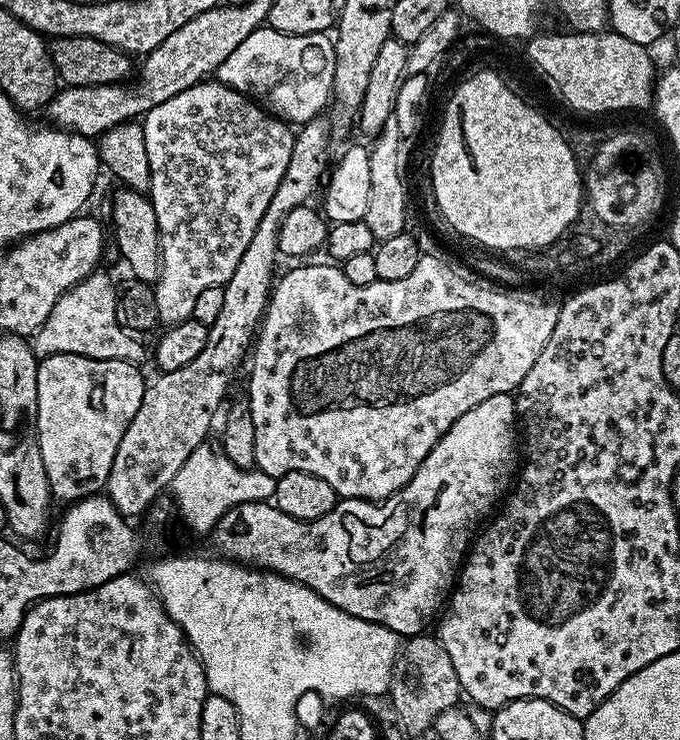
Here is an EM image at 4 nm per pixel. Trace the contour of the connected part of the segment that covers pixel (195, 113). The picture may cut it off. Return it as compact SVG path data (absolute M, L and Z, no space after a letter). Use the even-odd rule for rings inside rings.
M215 78L190 86L182 90L182 94L174 94L174 98L166 98L166 102L144 113L142 123L146 138L146 154L150 158L150 182L148 183L150 199L154 206L154 214L158 218L160 231L160 276L156 279L154 287L160 324L171 326L189 319L198 294L202 294L204 288L227 284L238 262L242 262L242 254L246 254L246 246L250 246L250 238L254 238L254 230L258 230L258 222L262 222L262 214L266 214L266 206L270 206L270 198L274 198L274 190L278 190L278 182L282 182L282 174L286 174L286 165L290 163L290 154L294 150L296 138L293 129L285 121L277 120L261 105Z

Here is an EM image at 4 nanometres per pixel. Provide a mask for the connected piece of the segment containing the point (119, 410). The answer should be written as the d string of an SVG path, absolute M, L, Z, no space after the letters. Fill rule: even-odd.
M50 354L38 363L38 402L36 403L36 441L42 450L42 466L46 466L46 478L50 482L50 490L57 501L75 502L85 500L87 496L97 495L107 485L110 466L114 462L114 454L118 454L118 442L122 442L122 434L126 434L126 426L138 414L138 406L142 406L146 379L139 372L137 365L130 360L99 360L86 358L82 354Z

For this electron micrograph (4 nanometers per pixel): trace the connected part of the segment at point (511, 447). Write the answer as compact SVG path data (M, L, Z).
M494 394L494 398L486 398L486 402L478 402L478 406L474 406L474 410L466 410L466 414L462 414L462 418L458 418L458 422L454 422L454 426L450 426L450 430L446 430L446 434L441 440L435 444L430 450L430 454L426 454L426 458L418 466L416 473L412 475L412 481L405 486L405 488L400 488L396 491L393 496L387 496L385 500L379 502L373 502L371 500L349 500L347 498L341 499L334 506L334 510L330 510L330 514L326 514L322 518L317 520L299 520L298 518L290 518L290 514L282 514L282 510L278 510L275 503L272 502L261 502L255 500L254 502L246 502L245 504L239 504L234 506L226 514L222 514L222 518L216 521L216 527L212 529L210 533L210 539L212 539L212 544L216 548L220 548L219 555L225 560L230 560L238 564L245 566L251 566L257 570L263 570L266 572L277 572L280 576L285 576L290 578L294 582L299 584L305 584L310 590L314 590L322 598L326 598L326 602L330 602L334 606L338 606L338 610L342 610L346 614L354 614L354 618L362 618L366 622L374 622L375 624L381 624L386 626L390 630L394 630L398 633L401 638L416 638L425 631L424 628L428 623L435 621L437 619L438 613L445 607L446 601L449 599L450 593L455 589L458 583L458 577L460 574L461 567L470 551L470 541L473 539L474 533L485 523L486 518L493 515L494 509L501 503L502 497L509 491L510 485L513 483L514 477L518 472L518 444L516 448L516 432L518 436L518 417L516 415L516 402L515 399L509 394Z

